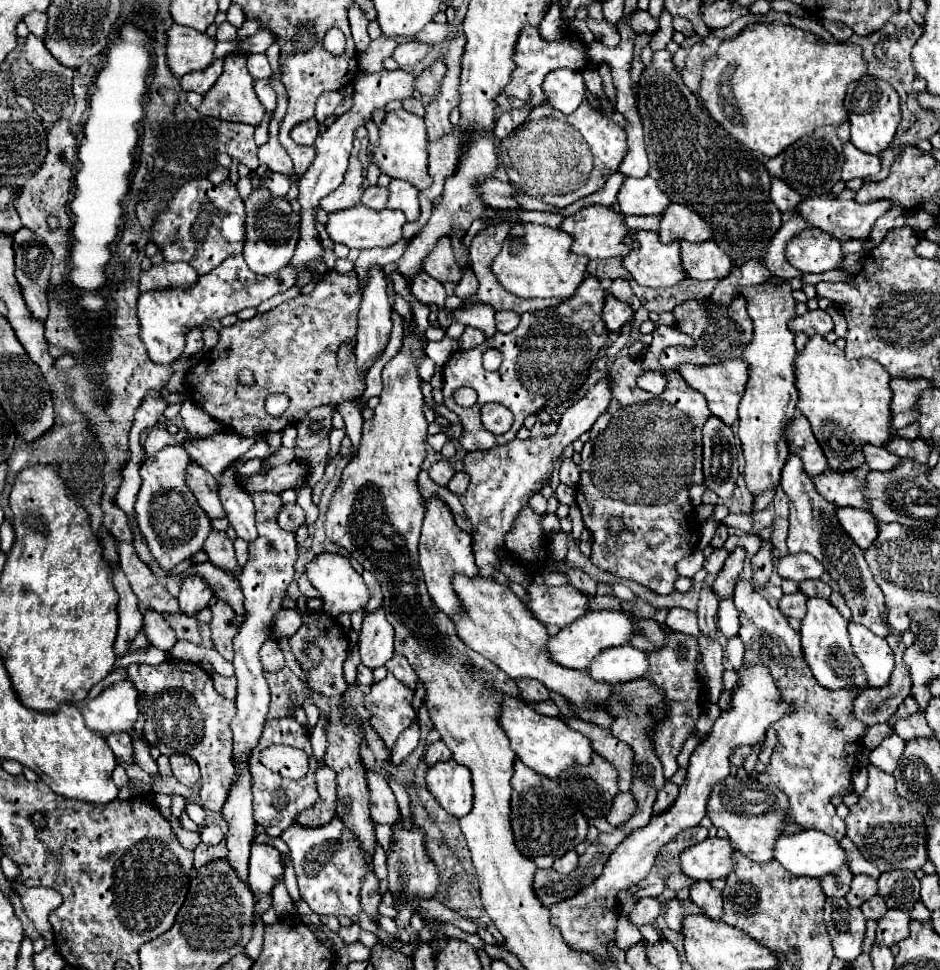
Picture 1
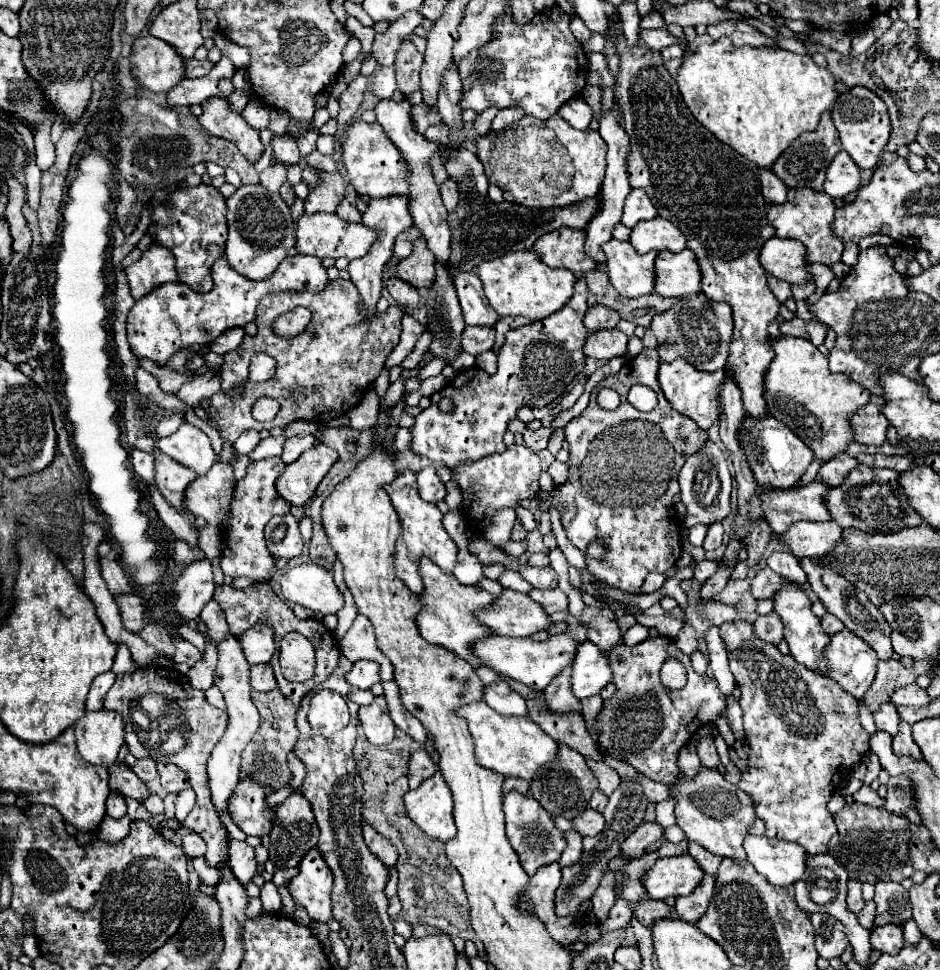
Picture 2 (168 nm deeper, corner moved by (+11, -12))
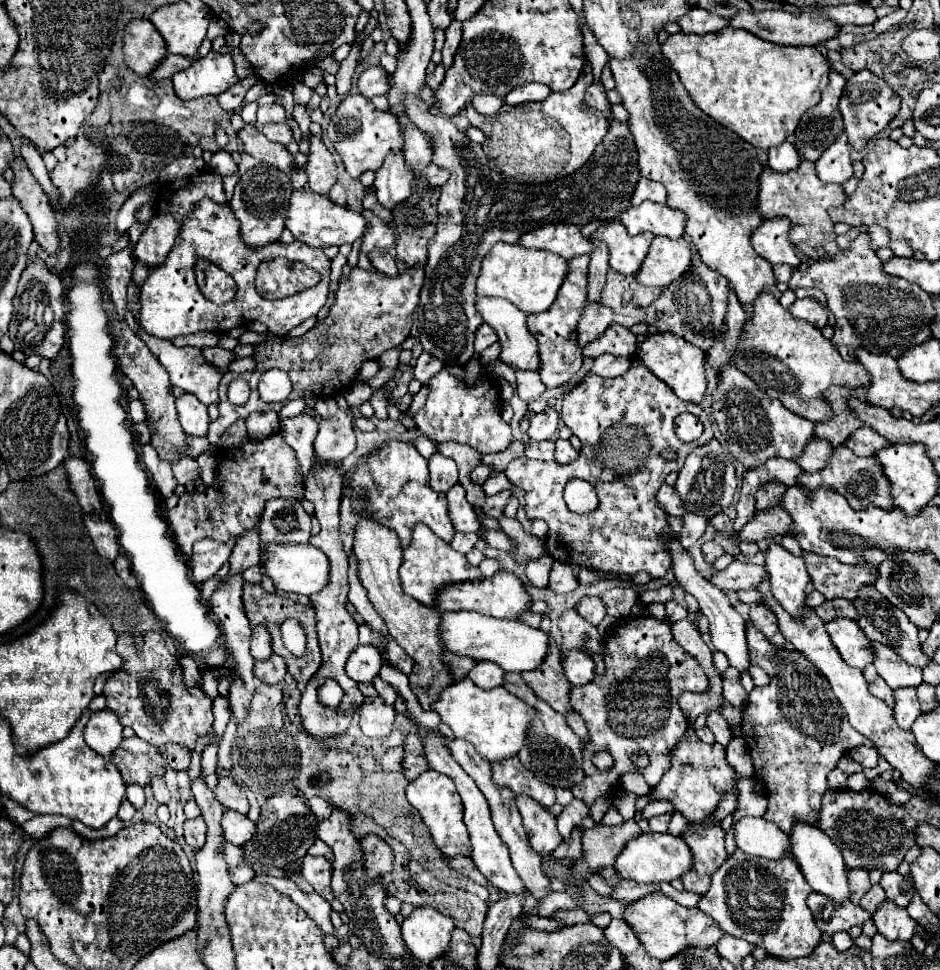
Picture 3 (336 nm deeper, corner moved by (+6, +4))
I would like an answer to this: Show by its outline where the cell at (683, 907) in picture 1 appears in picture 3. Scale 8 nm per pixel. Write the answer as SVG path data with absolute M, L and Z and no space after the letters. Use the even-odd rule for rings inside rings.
M620 880L616 884L616 890L612 892L612 898L626 900L626 902L638 902L646 894L652 894L652 892L658 892L658 890L660 890L658 884L638 884L634 880Z

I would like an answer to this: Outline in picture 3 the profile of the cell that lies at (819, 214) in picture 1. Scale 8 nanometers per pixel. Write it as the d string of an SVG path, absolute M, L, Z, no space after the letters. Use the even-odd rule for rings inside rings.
M802 160L796 170L790 172L774 172L770 168L764 168L760 176L760 212L764 218L780 218L786 216L794 224L794 230L790 230L790 240L806 242L812 248L824 248L826 242L834 242L834 224L828 216L830 206L844 204L846 196L842 186L838 184L826 184L822 182L816 172L814 164Z

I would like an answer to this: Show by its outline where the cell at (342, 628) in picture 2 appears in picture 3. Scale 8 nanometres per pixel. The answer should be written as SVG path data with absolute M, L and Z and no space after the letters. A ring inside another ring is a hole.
M392 440L384 444L376 454L362 460L352 476L348 488L342 490L342 506L340 506L340 538L344 544L344 552L350 556L352 550L352 534L360 516L372 516L380 524L394 528L402 548L410 544L412 530L418 522L426 524L436 536L444 542L450 542L456 534L452 518L448 514L446 494L436 492L428 484L428 468L426 460L418 454L414 444Z

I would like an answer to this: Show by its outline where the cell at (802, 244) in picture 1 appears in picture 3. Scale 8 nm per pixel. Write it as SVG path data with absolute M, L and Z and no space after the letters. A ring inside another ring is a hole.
M786 218L764 220L762 226L754 230L752 236L754 250L770 264L790 264L792 268L798 268L800 258L790 240L790 228L792 222Z

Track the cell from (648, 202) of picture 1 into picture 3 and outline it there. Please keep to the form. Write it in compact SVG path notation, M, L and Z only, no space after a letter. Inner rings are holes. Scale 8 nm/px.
M640 178L630 202L632 202L632 206L638 206L638 204L642 204L644 200L652 200L652 202L664 204L664 202L666 202L666 188L664 188L662 184L658 184L658 182L654 182L654 180Z

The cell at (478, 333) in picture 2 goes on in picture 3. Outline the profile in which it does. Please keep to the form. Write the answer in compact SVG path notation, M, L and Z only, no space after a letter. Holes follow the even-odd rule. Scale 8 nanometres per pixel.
M482 324L478 330L476 330L476 340L474 340L474 348L476 352L482 352L484 348L488 348L490 344L494 344L498 340L494 328L490 328L488 324Z

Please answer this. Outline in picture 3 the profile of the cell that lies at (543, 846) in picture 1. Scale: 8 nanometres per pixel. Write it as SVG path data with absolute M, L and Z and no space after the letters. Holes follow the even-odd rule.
M520 794L516 804L522 814L522 826L526 830L530 848L540 856L552 854L552 850L562 844L562 836L556 828L556 816L552 816L546 806L538 804L530 796Z

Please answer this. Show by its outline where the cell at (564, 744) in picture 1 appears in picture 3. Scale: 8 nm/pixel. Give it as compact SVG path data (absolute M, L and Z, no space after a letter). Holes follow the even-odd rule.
M462 678L460 682L448 686L436 700L434 710L440 714L442 722L452 728L456 738L474 744L478 754L490 762L516 756L526 744L530 722L538 716L534 708L530 708L518 696L510 694L506 688L500 686L494 690L482 690L470 678Z

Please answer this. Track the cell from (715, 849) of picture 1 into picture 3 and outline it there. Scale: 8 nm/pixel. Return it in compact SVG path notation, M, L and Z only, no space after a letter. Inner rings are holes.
M642 834L634 840L630 840L630 844L626 844L626 848L622 850L622 854L616 858L616 870L620 878L628 878L628 880L636 880L642 884L650 884L650 882L672 882L674 878L680 878L682 874L686 874L694 864L694 856L688 848L688 844L682 840L682 836L672 836L672 834Z

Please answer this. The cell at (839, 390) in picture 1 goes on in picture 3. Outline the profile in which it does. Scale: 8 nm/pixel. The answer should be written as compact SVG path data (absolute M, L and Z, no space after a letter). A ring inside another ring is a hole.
M762 292L754 300L754 316L746 320L744 334L738 342L738 352L734 356L736 366L746 372L768 396L782 400L782 404L794 414L818 424L834 416L830 404L822 398L822 392L830 386L858 388L870 382L870 374L860 362L842 360L840 352L822 332L806 320L796 320L780 302Z

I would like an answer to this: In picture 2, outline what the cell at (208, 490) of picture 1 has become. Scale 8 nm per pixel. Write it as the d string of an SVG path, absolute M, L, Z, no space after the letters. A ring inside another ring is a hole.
M153 452L155 456L155 484L159 492L165 496L165 500L177 508L183 510L183 492L185 488L195 480L195 472L177 464L175 460L169 460L163 452Z

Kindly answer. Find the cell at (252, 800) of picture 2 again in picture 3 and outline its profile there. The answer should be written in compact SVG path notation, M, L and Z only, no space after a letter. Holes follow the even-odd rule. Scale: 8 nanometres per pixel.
M232 776L228 778L218 778L218 788L216 788L216 798L220 800L220 804L224 804L224 808L230 810L238 810L242 814L248 814L250 804L244 792L244 786L240 782L236 782Z

